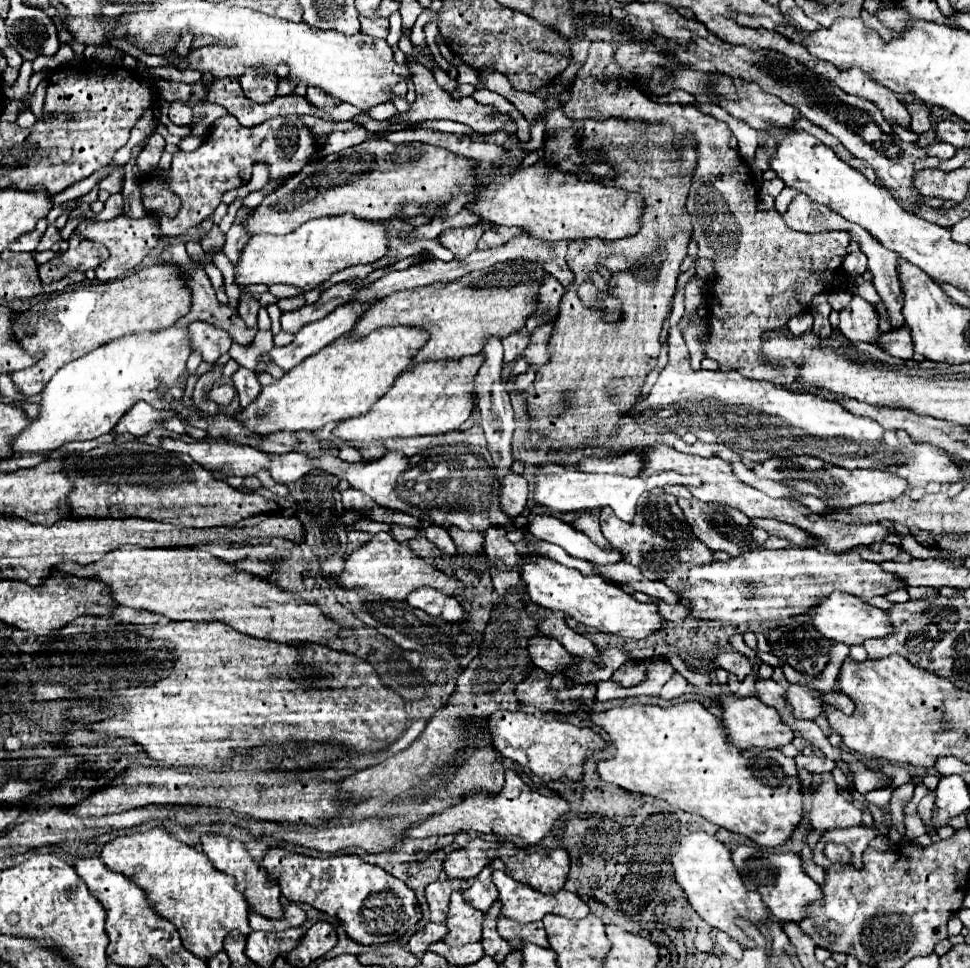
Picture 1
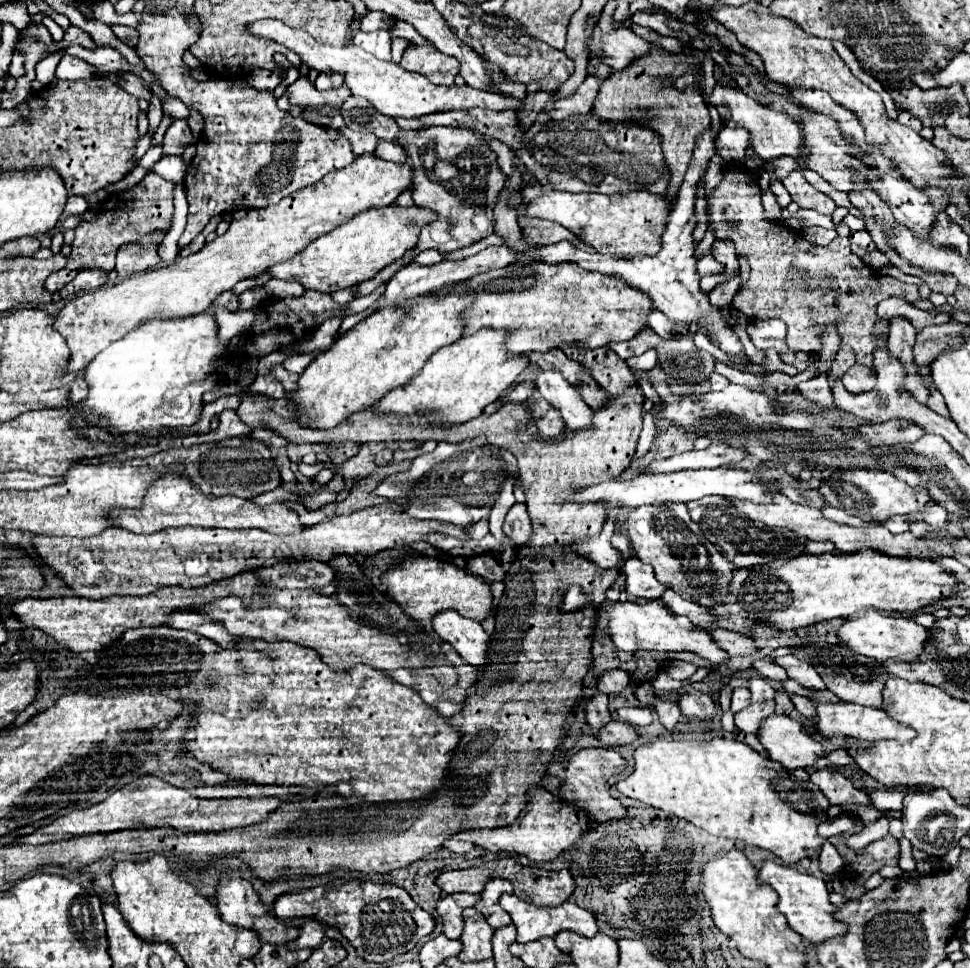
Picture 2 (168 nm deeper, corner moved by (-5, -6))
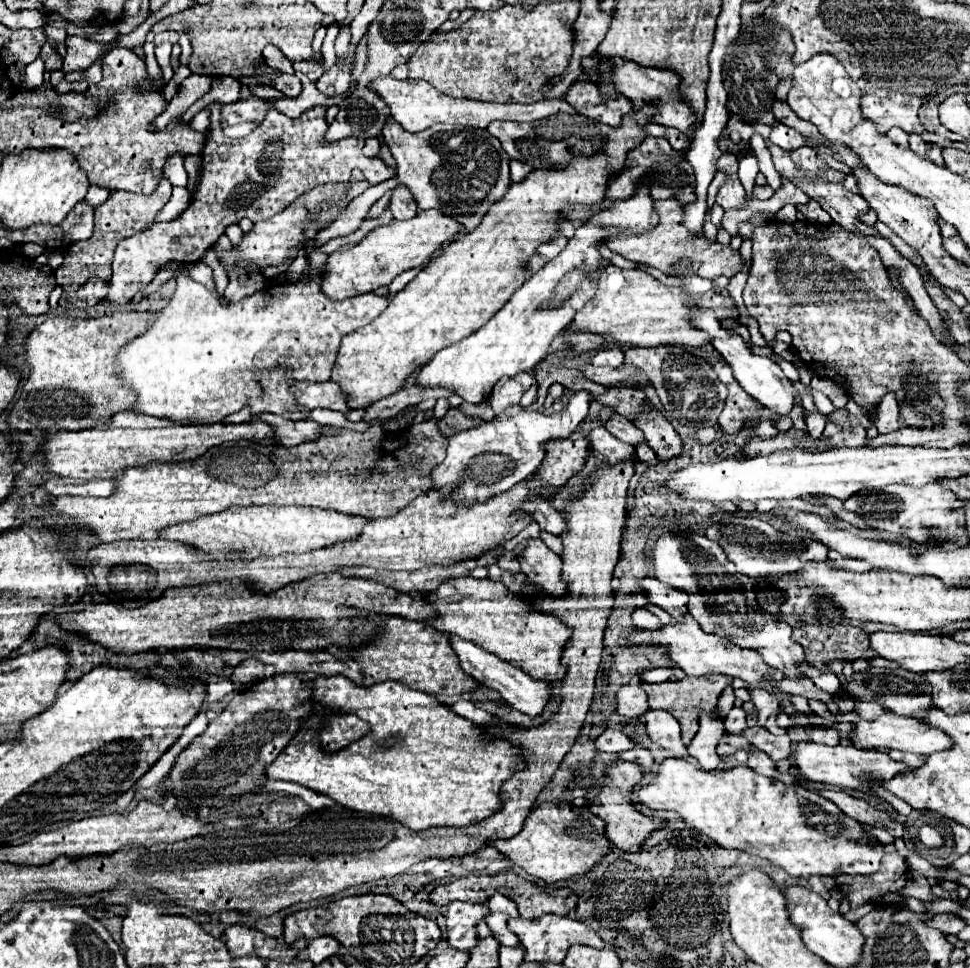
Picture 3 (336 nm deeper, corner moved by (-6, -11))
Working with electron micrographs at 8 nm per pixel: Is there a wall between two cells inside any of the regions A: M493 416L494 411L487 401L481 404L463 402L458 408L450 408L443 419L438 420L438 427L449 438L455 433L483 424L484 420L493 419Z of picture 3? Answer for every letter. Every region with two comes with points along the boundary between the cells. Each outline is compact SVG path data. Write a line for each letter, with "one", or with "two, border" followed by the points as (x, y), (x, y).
A: two, border (457, 408), (465, 413), (478, 415), (483, 420)

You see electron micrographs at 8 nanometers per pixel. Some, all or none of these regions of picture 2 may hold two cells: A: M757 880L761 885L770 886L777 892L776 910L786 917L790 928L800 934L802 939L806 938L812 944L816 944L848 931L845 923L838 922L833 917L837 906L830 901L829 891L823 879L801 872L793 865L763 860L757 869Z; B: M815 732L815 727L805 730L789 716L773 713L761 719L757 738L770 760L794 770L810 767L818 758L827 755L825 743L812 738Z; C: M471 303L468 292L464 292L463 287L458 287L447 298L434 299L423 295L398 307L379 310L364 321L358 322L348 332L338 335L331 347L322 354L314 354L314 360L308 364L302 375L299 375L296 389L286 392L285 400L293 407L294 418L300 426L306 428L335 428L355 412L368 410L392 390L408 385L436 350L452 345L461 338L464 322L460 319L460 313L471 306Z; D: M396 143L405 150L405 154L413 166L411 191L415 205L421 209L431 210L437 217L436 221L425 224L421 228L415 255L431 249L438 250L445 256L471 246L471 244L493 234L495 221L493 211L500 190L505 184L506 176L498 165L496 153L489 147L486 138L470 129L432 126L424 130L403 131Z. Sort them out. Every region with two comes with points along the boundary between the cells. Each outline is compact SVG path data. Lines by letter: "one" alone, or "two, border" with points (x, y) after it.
A: one
B: one
C: one
D: one

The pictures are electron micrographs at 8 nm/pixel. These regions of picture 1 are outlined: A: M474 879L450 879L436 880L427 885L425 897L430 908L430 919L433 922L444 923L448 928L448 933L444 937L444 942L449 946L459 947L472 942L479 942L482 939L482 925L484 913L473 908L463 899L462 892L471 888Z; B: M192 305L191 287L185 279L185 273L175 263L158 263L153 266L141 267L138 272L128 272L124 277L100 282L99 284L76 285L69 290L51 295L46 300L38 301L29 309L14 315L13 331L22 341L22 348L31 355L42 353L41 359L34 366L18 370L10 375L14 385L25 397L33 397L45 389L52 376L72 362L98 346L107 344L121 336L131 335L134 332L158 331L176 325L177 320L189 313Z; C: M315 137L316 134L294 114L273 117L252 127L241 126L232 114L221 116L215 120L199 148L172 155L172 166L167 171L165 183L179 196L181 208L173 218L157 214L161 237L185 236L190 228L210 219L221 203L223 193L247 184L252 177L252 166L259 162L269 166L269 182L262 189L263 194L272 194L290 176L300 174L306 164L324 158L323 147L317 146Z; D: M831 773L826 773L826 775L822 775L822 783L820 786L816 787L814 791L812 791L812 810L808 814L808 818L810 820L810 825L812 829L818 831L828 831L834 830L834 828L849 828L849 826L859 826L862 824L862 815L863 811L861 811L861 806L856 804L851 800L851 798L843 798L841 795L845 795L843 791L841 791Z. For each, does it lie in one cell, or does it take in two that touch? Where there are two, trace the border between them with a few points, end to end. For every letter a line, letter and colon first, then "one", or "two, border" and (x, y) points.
A: two, border (461, 892), (454, 890), (450, 894), (447, 916), (444, 922)
B: one
C: one
D: one

